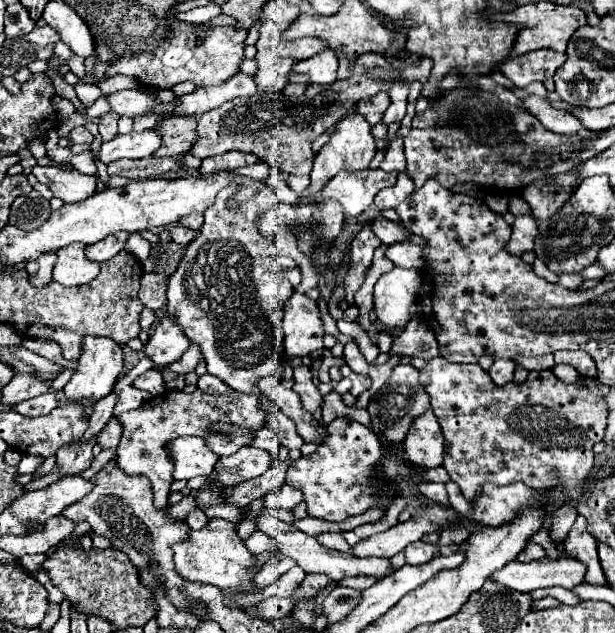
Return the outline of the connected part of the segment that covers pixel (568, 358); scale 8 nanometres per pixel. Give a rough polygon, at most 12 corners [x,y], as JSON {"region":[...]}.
{"region":[[583,350],[555,352],[555,362],[571,364],[583,376],[597,376],[595,362]]}

